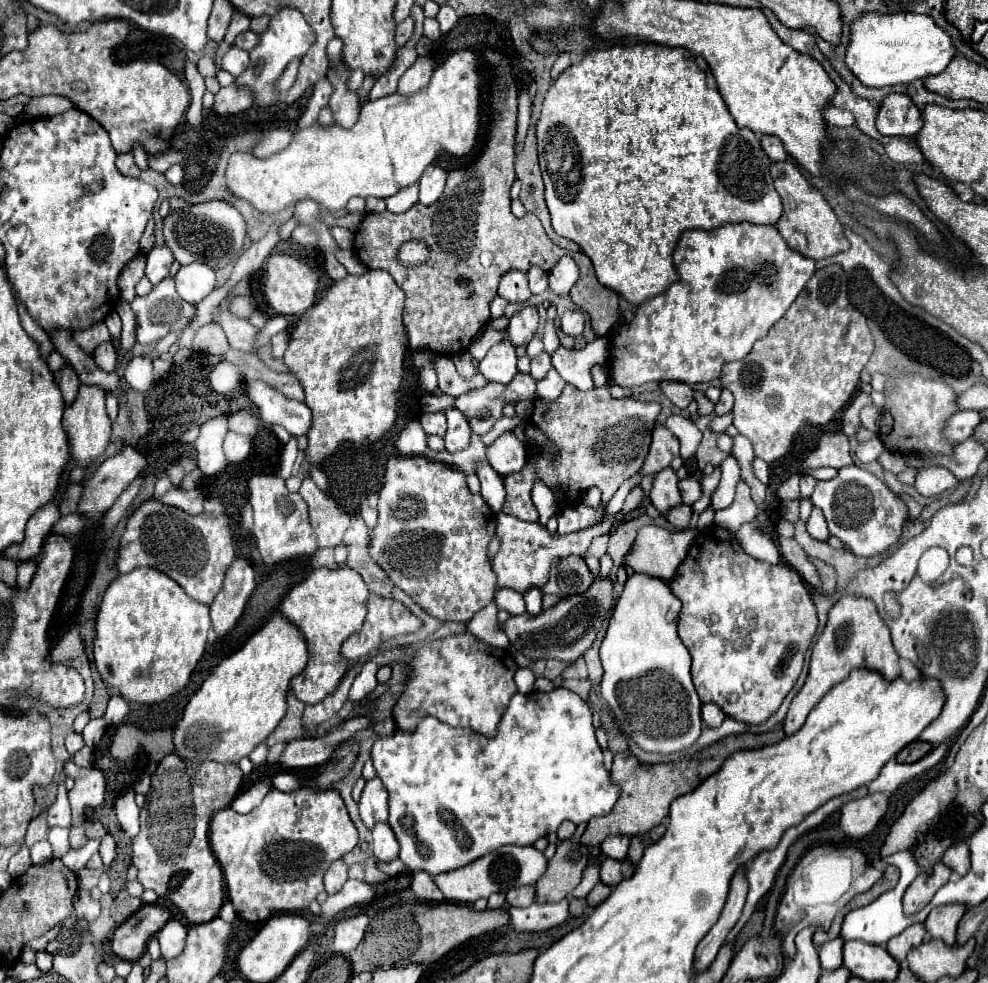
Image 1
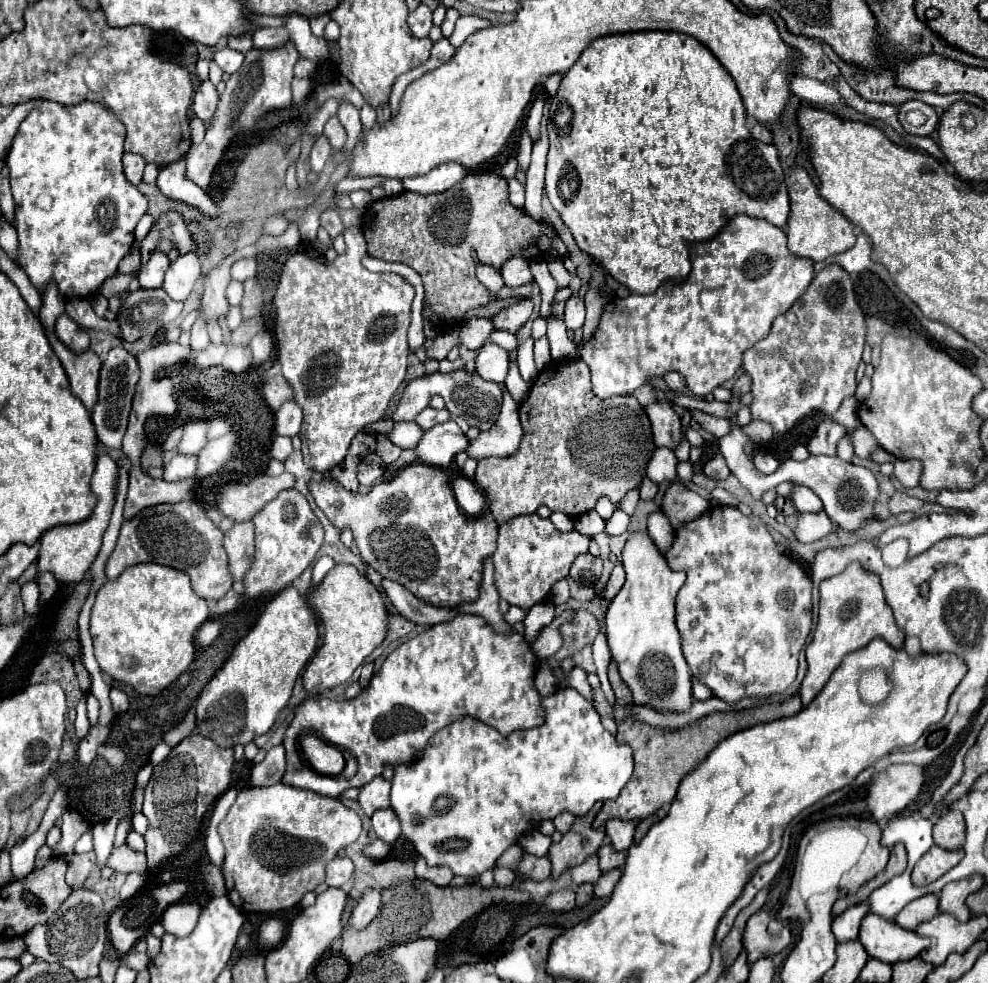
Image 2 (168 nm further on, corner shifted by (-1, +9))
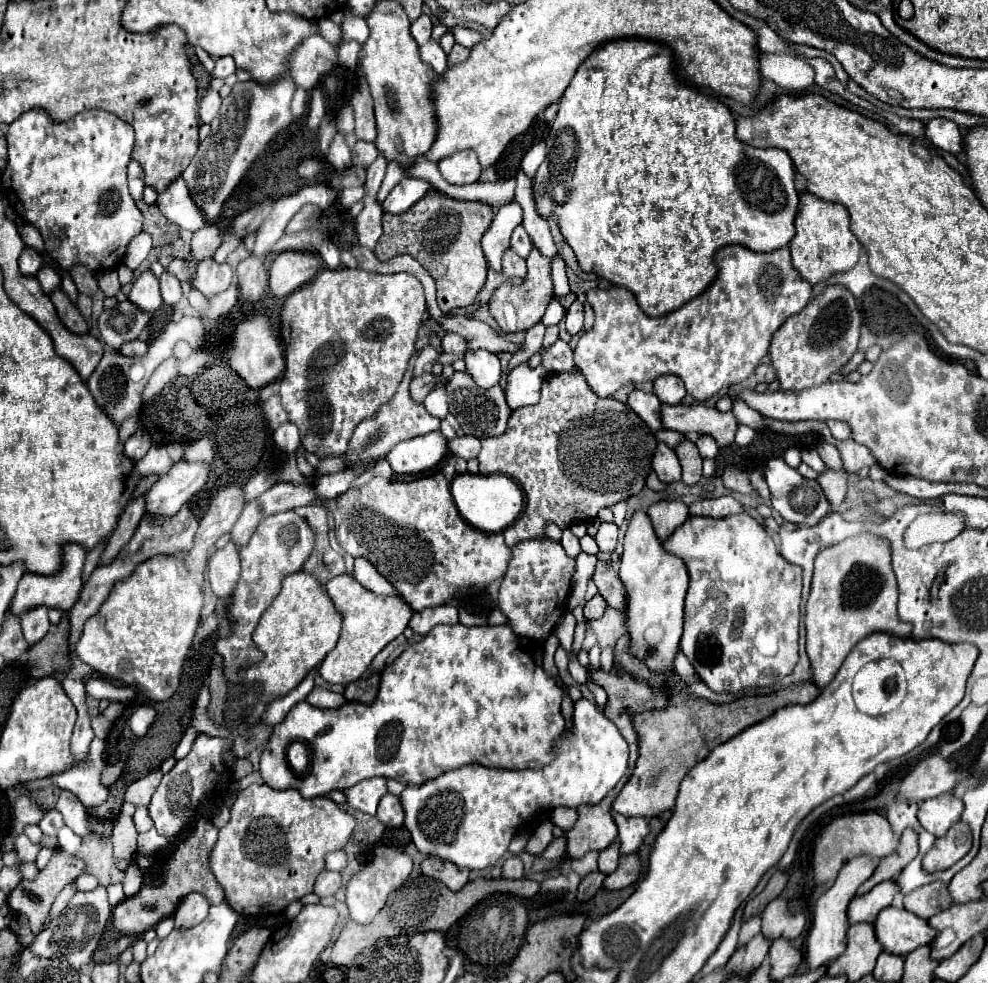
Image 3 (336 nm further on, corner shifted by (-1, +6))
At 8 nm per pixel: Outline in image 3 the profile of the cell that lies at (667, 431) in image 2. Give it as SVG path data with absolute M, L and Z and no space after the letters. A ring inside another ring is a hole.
M634 390L628 396L628 406L650 426L650 430L658 432L662 430L662 418L658 418L658 410L662 408L662 402L656 394L646 394L642 390Z

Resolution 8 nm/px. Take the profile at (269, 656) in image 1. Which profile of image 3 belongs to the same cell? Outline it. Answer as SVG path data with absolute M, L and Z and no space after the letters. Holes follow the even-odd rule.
M306 572L290 574L252 634L252 640L264 658L238 670L240 682L230 688L224 704L224 726L238 736L250 736L270 702L296 688L302 678L334 648L340 624L342 616L332 606L332 600L326 590L322 590L320 582Z

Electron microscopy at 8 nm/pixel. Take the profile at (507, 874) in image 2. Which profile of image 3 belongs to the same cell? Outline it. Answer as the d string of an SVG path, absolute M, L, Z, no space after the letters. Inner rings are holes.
M512 856L512 858L508 858L506 862L504 862L504 866L502 866L502 876L504 878L508 878L508 880L518 880L518 878L522 878L522 860L518 858L518 856Z

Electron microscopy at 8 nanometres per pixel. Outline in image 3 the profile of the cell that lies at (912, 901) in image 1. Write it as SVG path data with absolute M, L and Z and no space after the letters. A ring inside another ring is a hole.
M958 822L952 830L948 830L946 836L938 838L932 846L932 850L924 856L922 866L926 872L940 872L950 866L954 866L960 858L966 856L966 852L972 846L970 828L964 822Z

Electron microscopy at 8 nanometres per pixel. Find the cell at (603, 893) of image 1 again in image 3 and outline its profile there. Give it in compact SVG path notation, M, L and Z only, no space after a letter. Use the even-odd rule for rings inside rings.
M632 852L632 854L626 854L620 858L620 864L618 868L606 876L604 880L604 888L606 890L622 890L626 886L630 886L640 874L640 860L638 856Z

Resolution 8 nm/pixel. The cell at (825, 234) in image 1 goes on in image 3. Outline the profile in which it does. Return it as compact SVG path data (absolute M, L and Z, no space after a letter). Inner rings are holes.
M804 192L800 194L800 204L794 224L796 224L796 236L788 244L792 252L792 264L800 272L800 276L810 284L820 282L830 274L846 272L858 262L862 244L850 230L850 214L844 206L834 202L824 202L814 194Z

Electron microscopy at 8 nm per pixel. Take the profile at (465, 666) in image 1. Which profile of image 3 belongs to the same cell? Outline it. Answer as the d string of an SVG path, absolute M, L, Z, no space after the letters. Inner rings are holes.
M454 624L454 626L436 626L434 630L430 630L428 636L424 636L420 642L408 646L390 666L386 666L382 670L382 680L380 680L380 688L378 688L378 696L376 700L368 706L362 708L358 706L358 702L348 702L342 708L330 710L330 708L316 708L310 702L298 702L288 714L286 718L274 726L274 732L270 736L270 744L268 744L268 752L262 754L260 758L260 774L264 778L264 782L276 790L286 790L286 788L296 788L304 798L314 798L314 796L328 796L332 790L348 790L350 786L358 784L360 780L366 778L374 778L374 776L382 776L382 778L396 778L400 780L400 772L404 776L406 782L412 784L422 784L428 778L436 778L438 774L444 774L448 770L460 768L464 764L470 762L478 762L484 766L504 766L504 768L526 768L526 766L544 766L552 760L552 746L554 740L560 736L560 732L564 730L564 718L560 712L560 700L562 700L562 688L542 670L542 644L530 640L530 638L518 638L510 626L464 626L464 624ZM292 740L306 740L312 748L312 764L310 770L304 774L298 774L290 768L288 760L286 760L286 748Z

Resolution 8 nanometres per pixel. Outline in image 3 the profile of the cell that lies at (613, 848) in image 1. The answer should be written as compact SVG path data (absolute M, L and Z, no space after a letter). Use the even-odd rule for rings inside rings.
M614 814L614 822L618 826L618 838L620 838L620 854L634 852L644 836L648 834L648 822L646 818L626 818L622 814Z

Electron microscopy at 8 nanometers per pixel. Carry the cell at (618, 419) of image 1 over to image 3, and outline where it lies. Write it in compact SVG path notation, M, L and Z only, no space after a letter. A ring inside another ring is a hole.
M572 370L572 372L564 372L564 374L552 374L550 378L544 380L542 384L542 398L538 404L534 406L526 406L526 408L520 408L520 410L514 410L510 414L510 420L508 420L508 428L504 434L500 436L490 436L490 438L484 438L484 446L480 450L480 474L484 476L490 476L490 474L504 474L508 478L512 478L514 482L518 482L518 486L522 488L524 492L524 510L522 514L518 516L516 522L512 522L512 526L508 526L506 530L502 530L502 536L506 540L508 546L514 546L518 544L520 540L528 540L528 538L536 538L536 536L542 536L544 534L544 524L546 522L554 522L558 524L560 528L568 528L570 524L574 524L574 520L578 522L588 522L592 518L598 516L598 510L604 508L604 506L614 506L616 502L620 500L626 500L634 494L638 494L644 484L646 484L646 478L650 474L650 462L652 462L652 456L654 456L654 450L656 450L656 436L652 434L652 430L642 422L642 418L638 418L638 414L634 414L624 402L618 402L614 398L598 398L588 386L586 386L586 380L582 378L580 370Z

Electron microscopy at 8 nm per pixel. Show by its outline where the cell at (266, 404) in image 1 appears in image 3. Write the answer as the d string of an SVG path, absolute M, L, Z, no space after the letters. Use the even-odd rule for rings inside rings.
M284 422L274 430L274 442L288 454L292 454L300 446L300 434L298 428L292 422Z

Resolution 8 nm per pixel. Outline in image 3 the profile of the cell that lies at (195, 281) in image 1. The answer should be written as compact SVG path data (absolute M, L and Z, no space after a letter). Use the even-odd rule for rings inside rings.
M164 272L164 274L160 276L160 290L162 290L162 300L164 300L164 304L168 304L168 306L176 306L176 304L180 304L182 298L184 298L180 280L178 280L174 274L170 274L170 272Z

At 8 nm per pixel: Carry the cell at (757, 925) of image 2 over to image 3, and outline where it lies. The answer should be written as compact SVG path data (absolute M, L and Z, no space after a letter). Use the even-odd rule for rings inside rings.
M776 898L772 900L764 912L762 912L762 934L770 940L786 938L786 940L796 940L806 924L806 914L802 910L790 912L786 900Z

